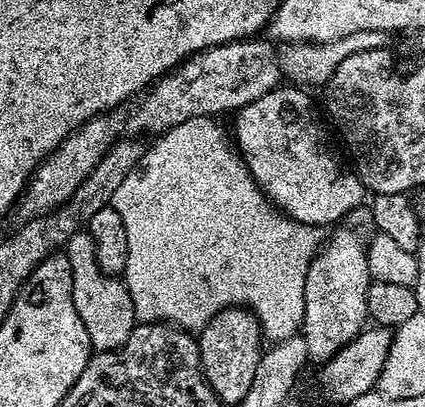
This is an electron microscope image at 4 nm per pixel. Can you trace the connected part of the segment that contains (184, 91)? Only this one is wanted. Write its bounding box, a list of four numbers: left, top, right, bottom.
[128,40,280,136]

